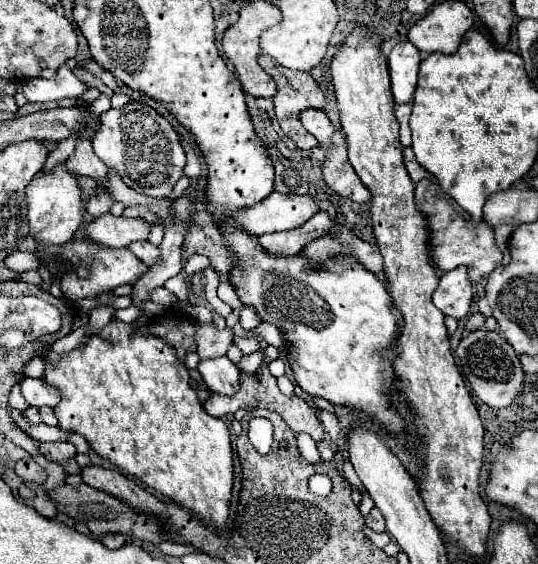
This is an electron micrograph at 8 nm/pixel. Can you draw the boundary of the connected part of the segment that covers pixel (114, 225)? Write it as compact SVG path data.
M105 213L87 225L85 237L101 243L103 247L127 247L133 241L147 241L149 231L151 223L143 219L115 217L111 213Z

